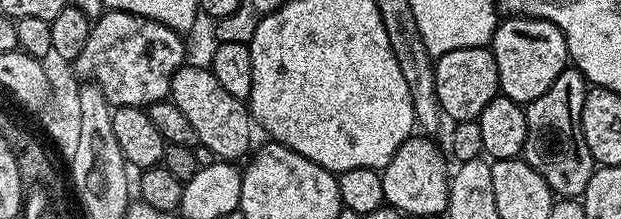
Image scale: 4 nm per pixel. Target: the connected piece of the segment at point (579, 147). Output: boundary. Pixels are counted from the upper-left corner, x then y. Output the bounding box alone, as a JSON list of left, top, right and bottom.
[521,66,597,198]

